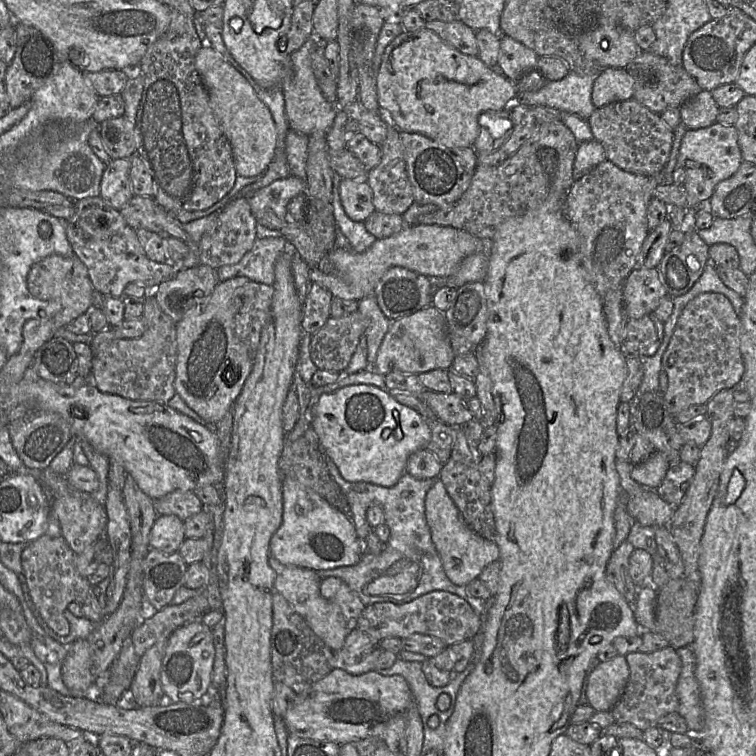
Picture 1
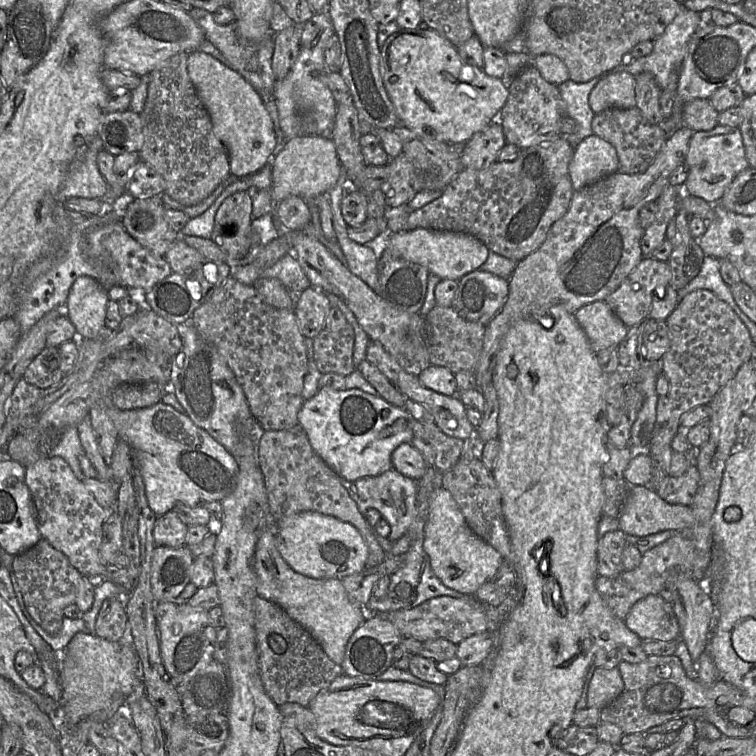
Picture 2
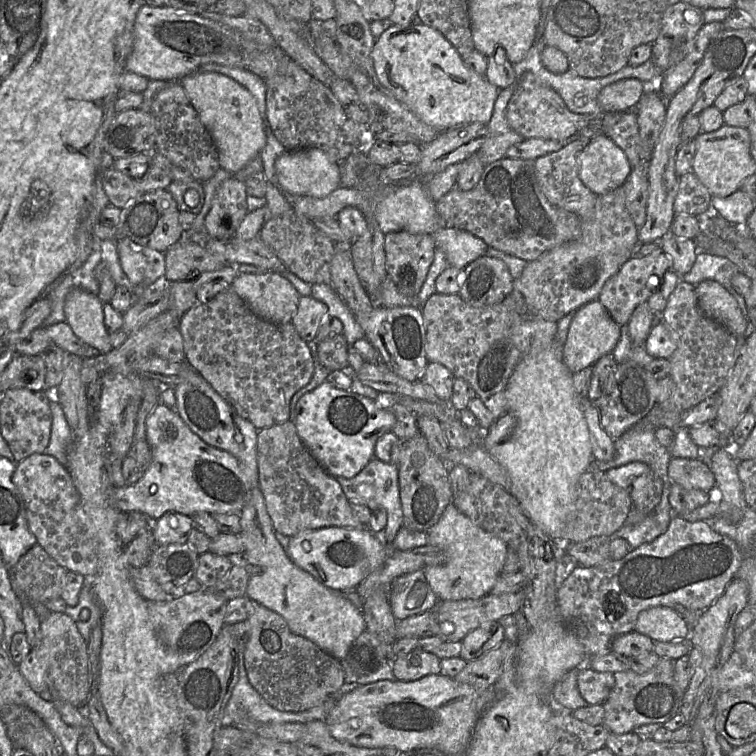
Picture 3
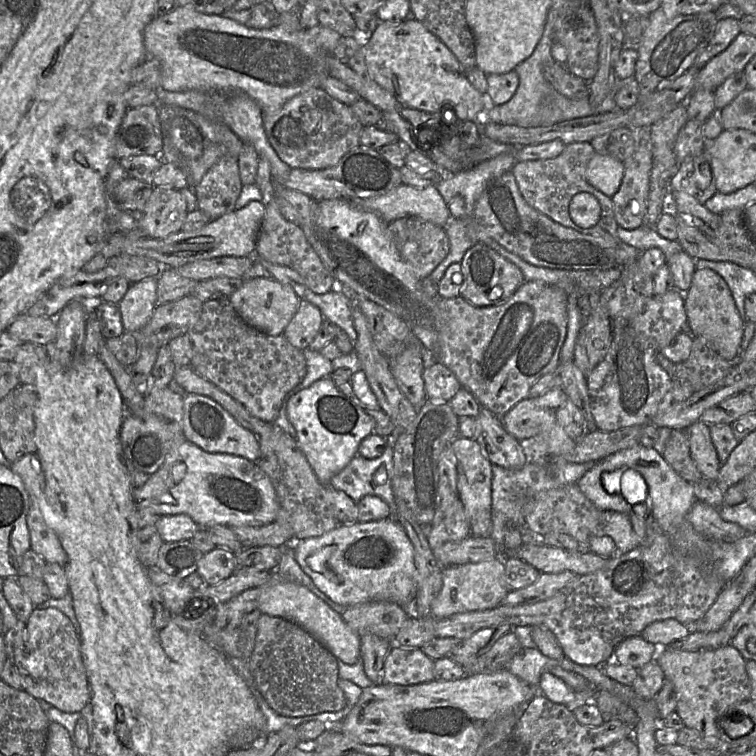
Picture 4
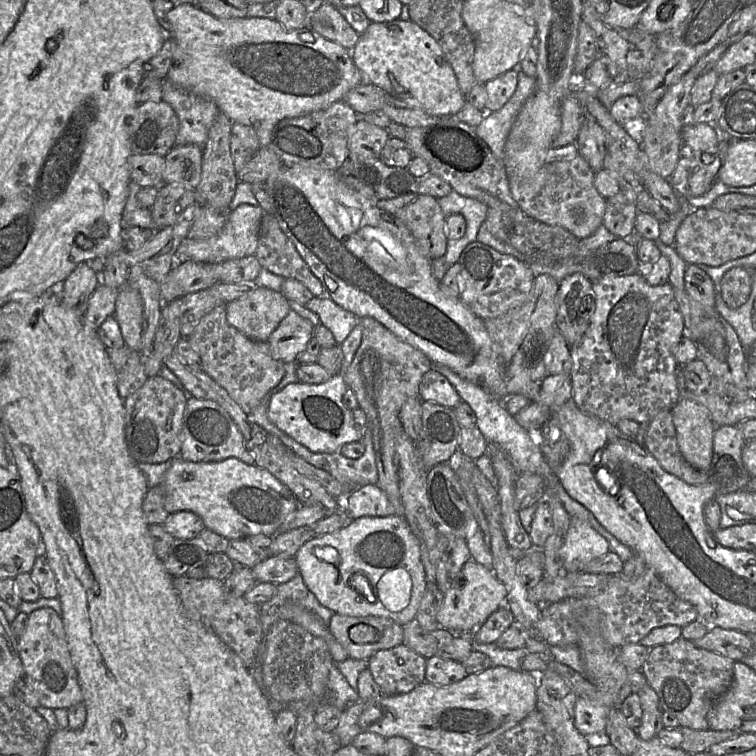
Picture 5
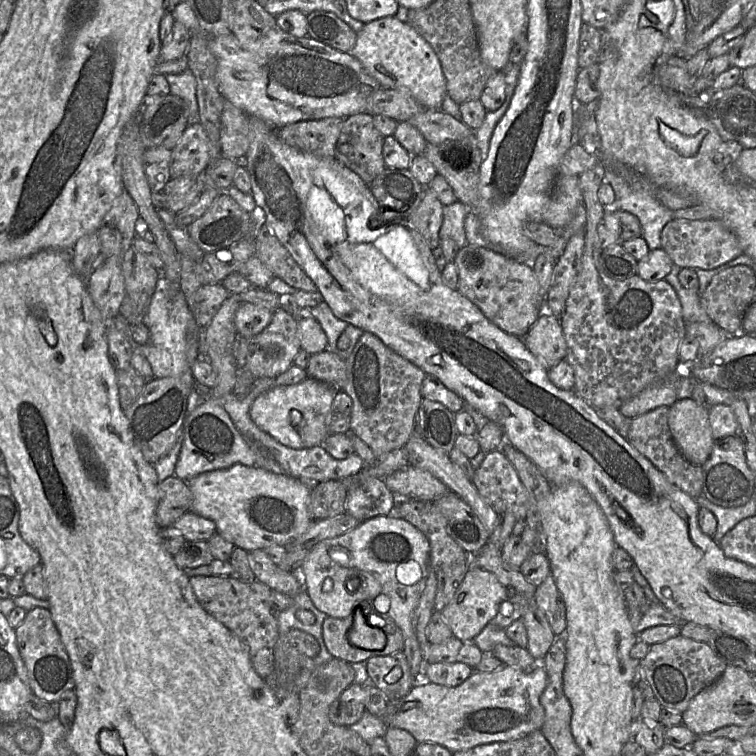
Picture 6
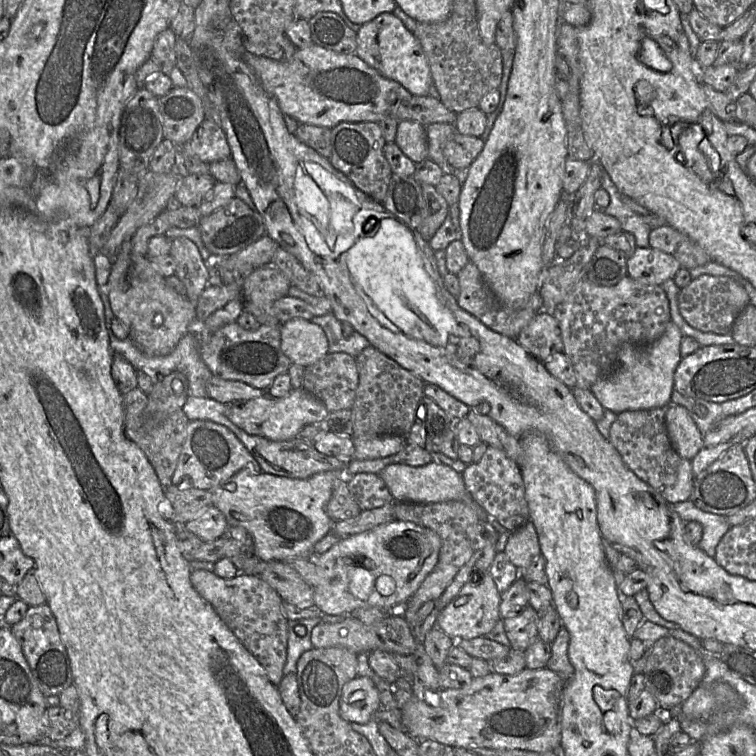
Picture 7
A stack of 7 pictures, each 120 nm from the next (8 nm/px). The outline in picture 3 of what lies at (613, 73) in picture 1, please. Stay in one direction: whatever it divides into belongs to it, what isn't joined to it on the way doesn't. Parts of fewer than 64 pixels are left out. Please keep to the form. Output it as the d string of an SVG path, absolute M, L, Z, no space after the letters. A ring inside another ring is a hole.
M628 78L605 86L598 94L598 103L605 113L632 109L645 91L638 79Z

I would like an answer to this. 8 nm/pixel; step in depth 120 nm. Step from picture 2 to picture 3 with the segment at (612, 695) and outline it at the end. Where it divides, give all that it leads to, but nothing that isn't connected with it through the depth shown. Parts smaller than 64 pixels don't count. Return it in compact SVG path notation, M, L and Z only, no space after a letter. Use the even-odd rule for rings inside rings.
M585 668L578 672L577 687L589 705L603 704L615 684L614 673Z

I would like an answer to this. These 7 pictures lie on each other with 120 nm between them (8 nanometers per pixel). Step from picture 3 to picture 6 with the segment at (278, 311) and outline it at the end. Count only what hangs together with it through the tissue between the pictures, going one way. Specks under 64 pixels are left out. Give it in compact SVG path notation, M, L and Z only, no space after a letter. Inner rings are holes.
M243 302L234 316L238 336L251 338L261 333L271 322L273 311L249 302Z

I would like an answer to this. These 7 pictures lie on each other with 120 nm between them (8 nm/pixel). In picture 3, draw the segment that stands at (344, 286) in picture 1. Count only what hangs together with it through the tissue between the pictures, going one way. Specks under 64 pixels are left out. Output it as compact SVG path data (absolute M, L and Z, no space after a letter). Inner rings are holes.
M441 228L433 233L432 237L437 249L441 249L445 253L449 266L460 270L486 255L488 249L481 239L453 228Z

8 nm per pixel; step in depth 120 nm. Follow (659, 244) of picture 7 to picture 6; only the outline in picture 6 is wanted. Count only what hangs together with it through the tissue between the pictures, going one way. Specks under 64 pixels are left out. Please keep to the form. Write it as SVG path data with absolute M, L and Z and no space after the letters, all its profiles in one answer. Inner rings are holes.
M673 219L661 231L661 249L681 268L712 270L743 254L737 236L719 220Z

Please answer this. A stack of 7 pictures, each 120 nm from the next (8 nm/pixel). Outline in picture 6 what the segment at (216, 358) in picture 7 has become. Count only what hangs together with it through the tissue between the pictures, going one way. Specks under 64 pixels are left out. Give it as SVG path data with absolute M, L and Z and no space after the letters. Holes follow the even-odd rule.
M278 309L273 313L269 325L258 335L245 338L238 336L234 342L233 355L237 362L237 367L245 367L256 379L272 378L285 372L294 364L294 360L301 350L297 335L298 319L285 311Z

